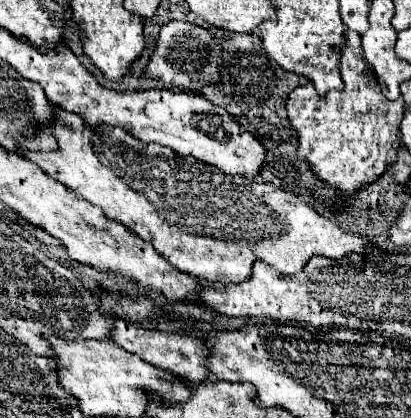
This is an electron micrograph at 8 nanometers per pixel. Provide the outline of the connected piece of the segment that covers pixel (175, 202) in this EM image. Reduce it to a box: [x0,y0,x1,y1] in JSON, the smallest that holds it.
[24,110,372,282]

